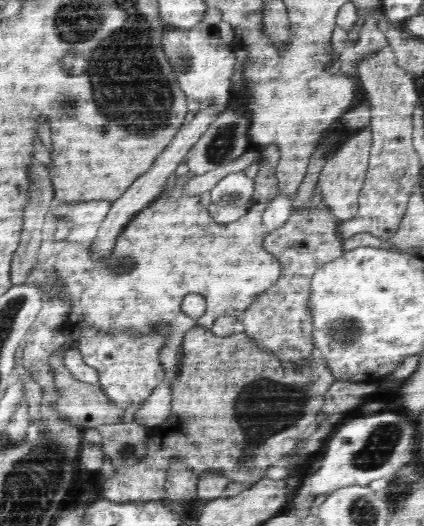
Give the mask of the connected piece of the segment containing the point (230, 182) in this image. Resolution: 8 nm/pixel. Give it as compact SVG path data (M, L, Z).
M243 171L230 172L210 190L211 203L217 206L248 207L252 203L254 179Z

